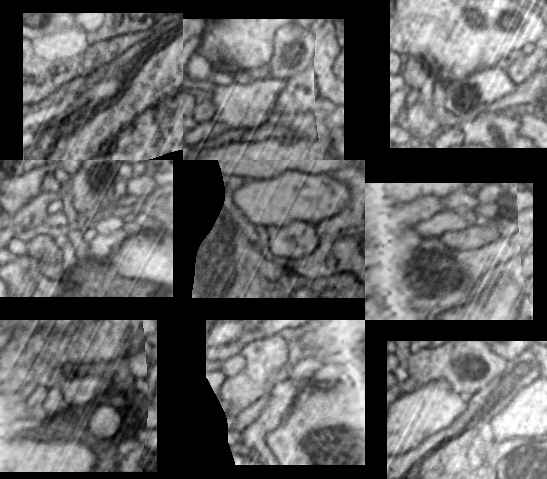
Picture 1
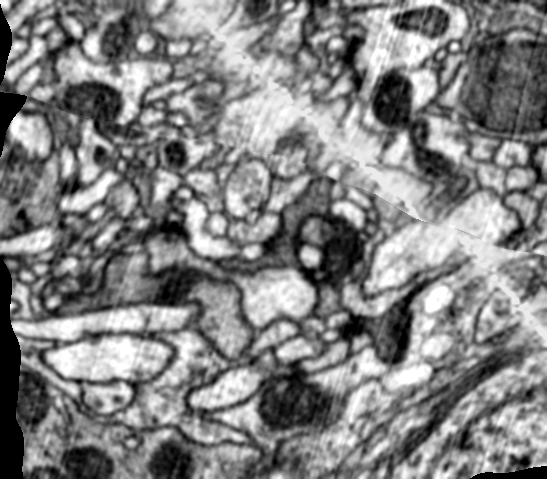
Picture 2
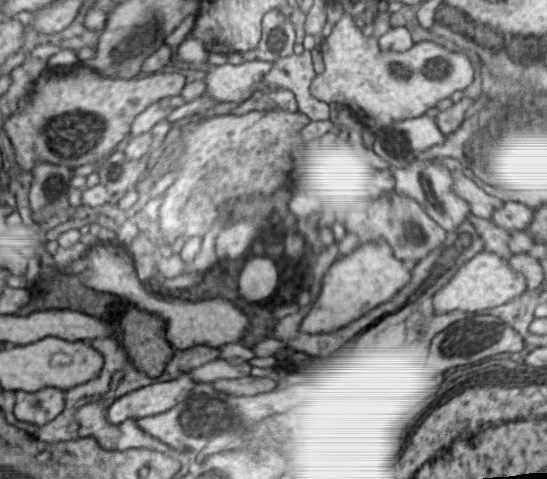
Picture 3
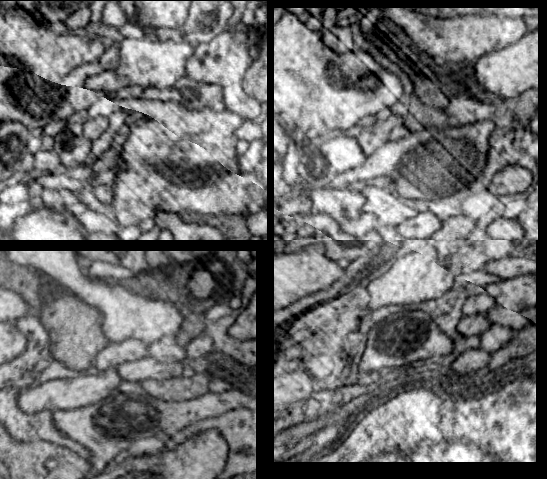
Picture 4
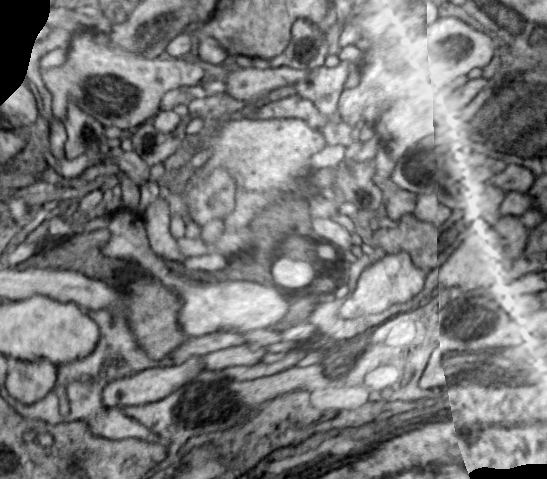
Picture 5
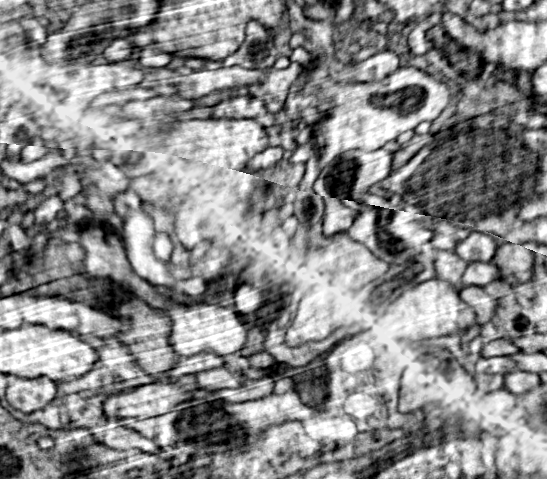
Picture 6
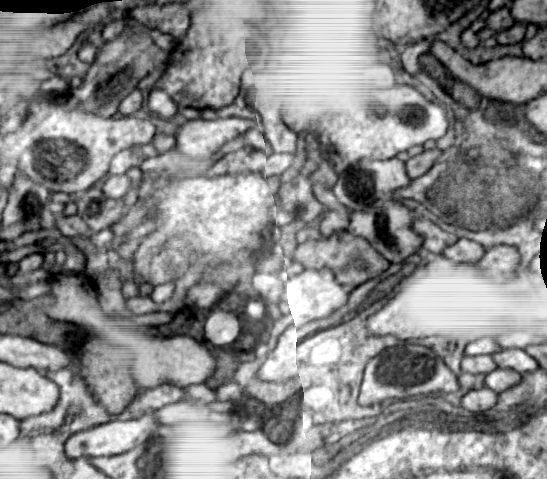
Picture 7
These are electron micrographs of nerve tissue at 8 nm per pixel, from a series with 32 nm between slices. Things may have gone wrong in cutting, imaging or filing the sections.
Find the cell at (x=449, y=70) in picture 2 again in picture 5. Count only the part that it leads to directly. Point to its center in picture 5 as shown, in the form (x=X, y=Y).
(x=462, y=97)

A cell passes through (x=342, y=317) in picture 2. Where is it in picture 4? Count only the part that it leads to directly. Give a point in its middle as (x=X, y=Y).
(x=203, y=345)

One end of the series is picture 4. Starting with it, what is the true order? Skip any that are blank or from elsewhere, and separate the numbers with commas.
4, 1, 3, 7, 5, 6, 2

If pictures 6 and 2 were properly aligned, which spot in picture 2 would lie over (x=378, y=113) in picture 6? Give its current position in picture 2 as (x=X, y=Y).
(x=406, y=33)

